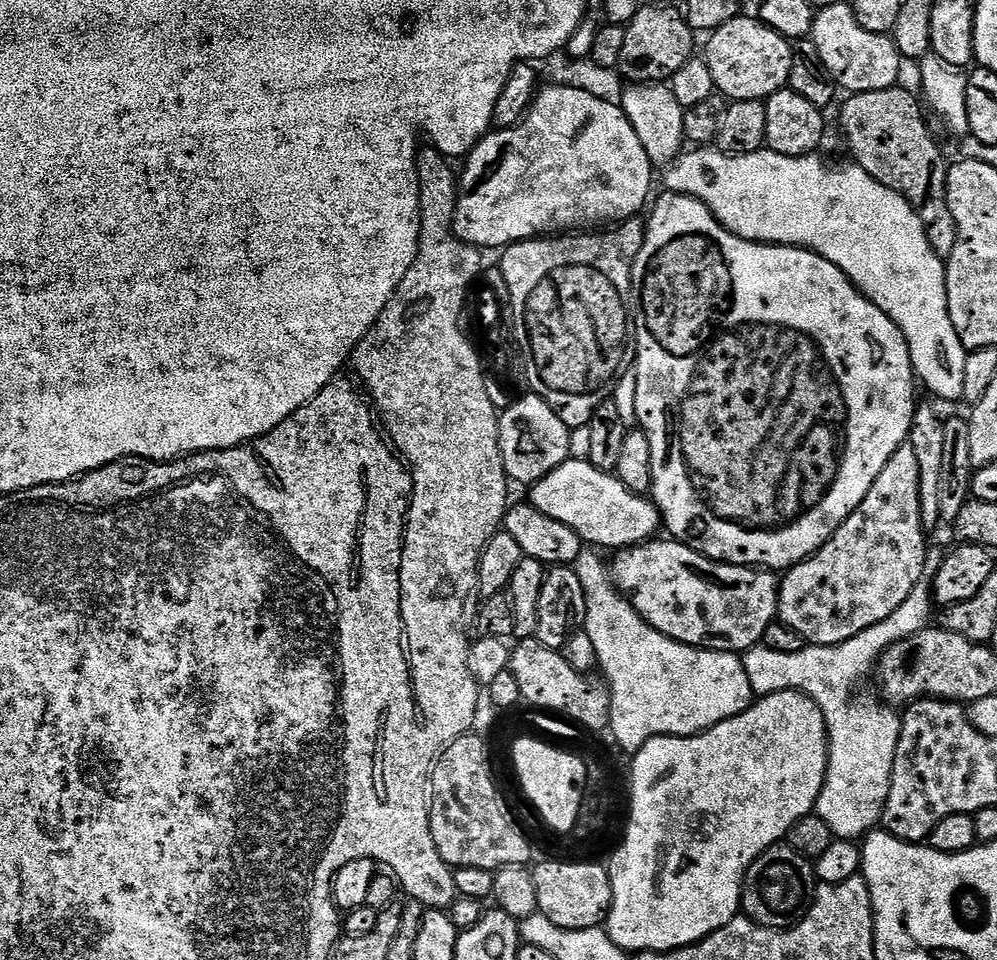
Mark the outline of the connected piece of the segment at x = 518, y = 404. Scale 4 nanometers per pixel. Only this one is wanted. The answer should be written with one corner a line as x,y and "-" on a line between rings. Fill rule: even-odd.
527,393
526,397
518,400
515,399
500,416
499,428
499,446
503,455
504,472
513,483
525,484
531,486
540,481
543,477
554,470
564,461
569,459
571,429
566,427
565,423
550,409
550,406
541,396

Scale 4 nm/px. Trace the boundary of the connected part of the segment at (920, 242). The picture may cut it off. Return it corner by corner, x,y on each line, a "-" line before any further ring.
700,146
695,150
681,152
676,161
663,169
665,184
663,187
669,192
680,192
684,196
693,196
695,200
702,201
711,210
714,218
722,227
744,240
757,240
760,244
789,244
792,248
807,248
808,251
817,252
822,258
826,258
826,262
838,266
838,270
842,270
842,274
848,276
848,280
854,285
857,292
863,294
870,302
874,302
874,306
878,306
878,310
885,312
900,327
908,343
910,362
917,381
923,387
925,384
940,400
963,401
962,381
969,352
962,346
962,342
958,338
958,330
954,330
954,322
950,322
948,295
946,294
946,274
944,273
945,261
934,254
918,214
910,206
910,202
906,198
902,198
902,194
898,194
894,190
882,186
882,182
870,178
870,174
866,174
866,170
859,168
856,163
847,162
848,164
842,165
841,168
827,168
818,157
819,155
816,154
810,156
783,156
771,150
761,150
745,156
727,156
725,152
715,151
708,146

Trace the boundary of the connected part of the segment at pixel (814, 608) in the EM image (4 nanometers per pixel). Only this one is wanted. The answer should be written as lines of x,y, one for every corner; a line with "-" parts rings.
905,442
894,450
890,462
882,466
882,474
874,478
874,486
870,486
870,494
862,498
858,510
842,522
840,529
813,556
783,573
776,607
779,623
798,630
805,645
834,646
854,638
854,634
862,634
862,630
882,622
882,618
890,618
910,595
910,590
918,586
930,547
929,541
924,541
926,529
919,494
918,458
914,455
914,446

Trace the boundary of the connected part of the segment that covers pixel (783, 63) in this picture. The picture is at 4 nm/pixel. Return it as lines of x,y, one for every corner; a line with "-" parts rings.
748,14
735,16
707,37
708,49
702,59
714,74
717,93
733,100
762,100
787,85
792,65
793,45
759,18
751,20

